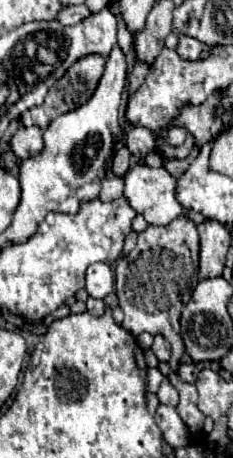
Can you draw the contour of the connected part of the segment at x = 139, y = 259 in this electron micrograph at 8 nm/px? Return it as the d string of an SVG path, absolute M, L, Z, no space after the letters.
M177 217L167 227L149 225L143 233L139 233L135 249L129 255L121 257L119 263L115 265L115 291L119 297L119 307L125 313L123 327L131 331L135 337L141 331L161 333L171 343L173 347L169 361L171 373L167 375L167 379L179 393L177 413L183 419L183 423L189 427L191 435L195 437L203 429L205 415L197 409L195 385L181 381L177 369L185 353L179 317L181 309L185 307L185 299L189 301L191 291L197 285L197 273L199 273L199 231L189 217Z

